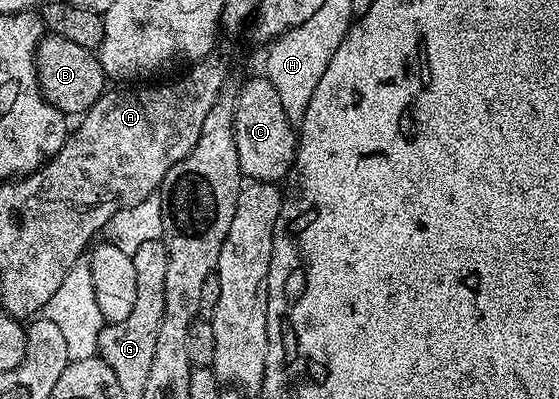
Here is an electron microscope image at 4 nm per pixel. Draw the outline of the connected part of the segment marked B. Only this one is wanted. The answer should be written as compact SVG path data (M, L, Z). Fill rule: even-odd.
M50 33L44 34L35 47L35 77L43 100L56 107L65 117L86 115L105 90L105 76L98 54L81 49L81 45L73 41L65 41L65 37Z

